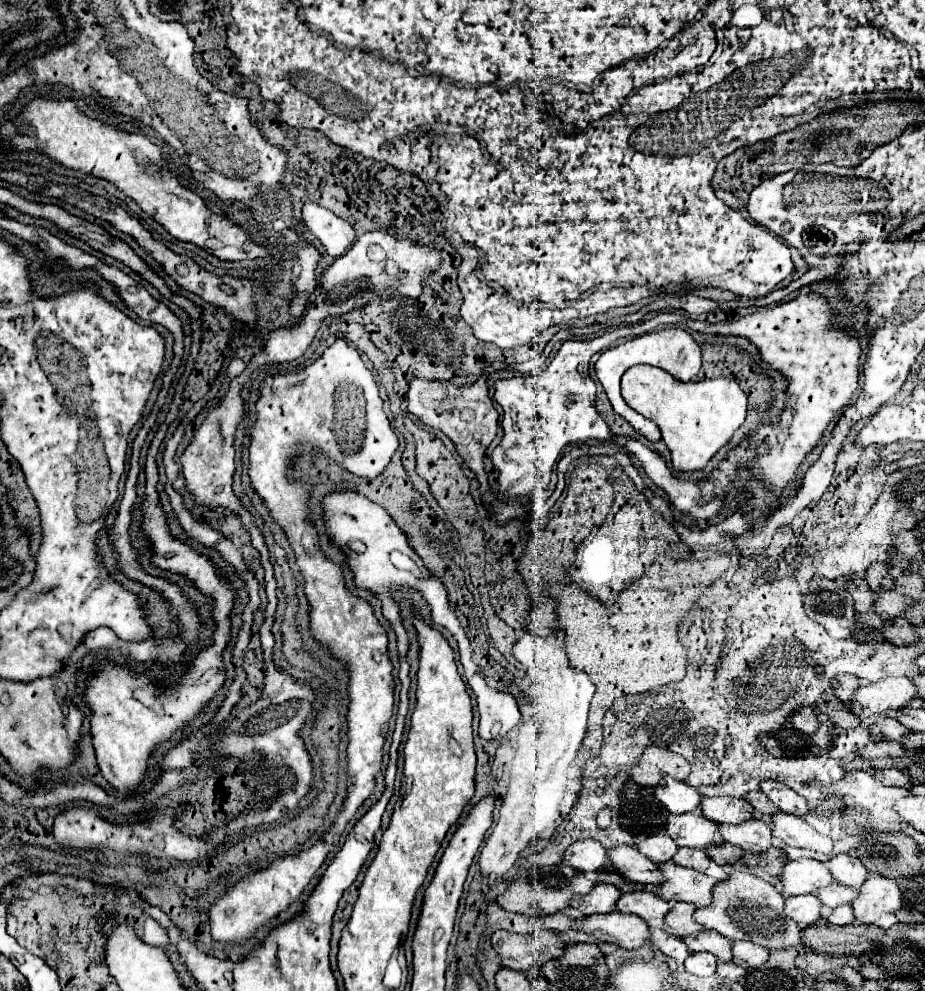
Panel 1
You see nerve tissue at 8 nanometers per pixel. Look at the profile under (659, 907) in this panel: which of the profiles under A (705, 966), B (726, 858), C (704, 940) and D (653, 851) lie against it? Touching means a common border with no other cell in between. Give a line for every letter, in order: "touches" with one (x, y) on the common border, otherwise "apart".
A: apart
B: apart
C: apart
D: apart

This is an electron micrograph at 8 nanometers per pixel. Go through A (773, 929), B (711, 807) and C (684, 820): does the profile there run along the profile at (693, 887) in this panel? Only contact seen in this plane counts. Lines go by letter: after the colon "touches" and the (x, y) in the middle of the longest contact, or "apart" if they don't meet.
A: touches (712, 897)
B: apart
C: apart

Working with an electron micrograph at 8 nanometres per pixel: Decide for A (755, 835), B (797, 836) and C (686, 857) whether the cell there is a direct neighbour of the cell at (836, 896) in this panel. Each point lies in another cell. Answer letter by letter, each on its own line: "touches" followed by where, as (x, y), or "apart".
A: apart
B: apart
C: apart

